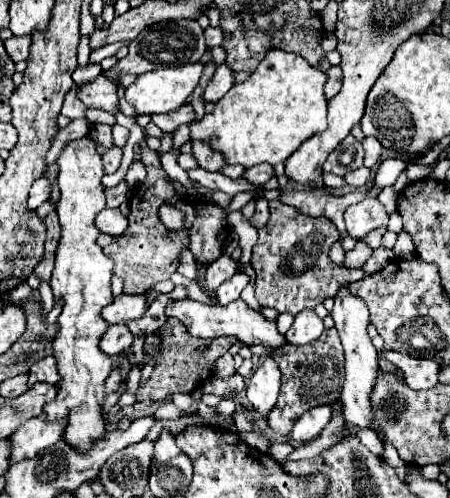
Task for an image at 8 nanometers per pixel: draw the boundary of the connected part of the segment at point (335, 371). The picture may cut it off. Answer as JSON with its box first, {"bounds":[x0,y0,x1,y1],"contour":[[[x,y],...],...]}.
{"bounds":[267,328,343,436],"contour":[[[329,328],[317,338],[315,342],[307,346],[293,346],[285,344],[277,348],[273,354],[273,360],[279,364],[281,370],[281,394],[277,406],[271,410],[267,424],[283,434],[289,436],[293,430],[293,424],[301,418],[305,410],[311,410],[315,406],[333,404],[339,398],[339,390],[343,388],[343,346],[339,342],[339,334],[335,328]]]}

